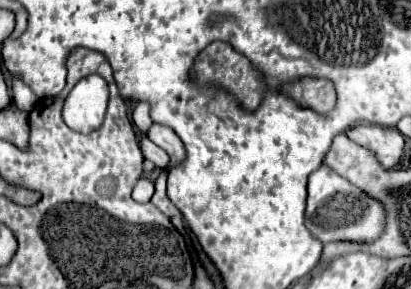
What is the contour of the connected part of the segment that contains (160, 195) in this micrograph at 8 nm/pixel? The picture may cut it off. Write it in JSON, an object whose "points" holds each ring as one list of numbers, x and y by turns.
{"points":[[161,171,161,175,155,179,155,195,153,195,153,203,155,203,155,207,159,209,159,211,163,211,169,219,171,219,171,223,177,227,177,231,179,233,185,233,185,223,183,223,183,217,181,217,181,213,179,213,179,209,169,201,169,197,167,197,167,171]]}

